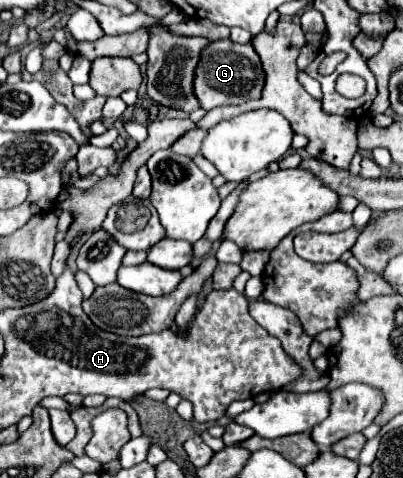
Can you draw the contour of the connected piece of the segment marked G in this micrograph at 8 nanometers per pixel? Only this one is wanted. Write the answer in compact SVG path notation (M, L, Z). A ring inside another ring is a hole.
M226 38L226 40L214 40L202 50L200 62L196 66L194 92L204 110L258 100L262 94L262 86L264 86L264 70L258 54L250 44L238 44Z

